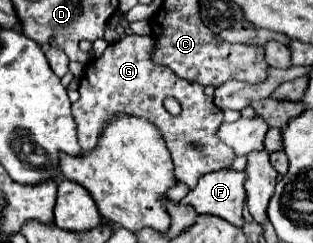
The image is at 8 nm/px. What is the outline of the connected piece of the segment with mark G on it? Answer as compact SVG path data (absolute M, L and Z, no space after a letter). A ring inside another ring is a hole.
M132 34L110 44L98 60L92 60L80 82L80 98L72 104L72 114L78 126L78 144L84 152L96 146L96 138L106 120L114 118L118 112L128 116L138 116L150 120L166 140L172 154L174 176L194 188L200 176L206 172L228 168L234 160L234 152L216 138L216 130L222 124L222 110L216 108L204 96L204 86L182 80L166 66L158 66L151 60L154 40L151 36ZM166 98L176 98L182 106L178 116L172 116L164 108Z

